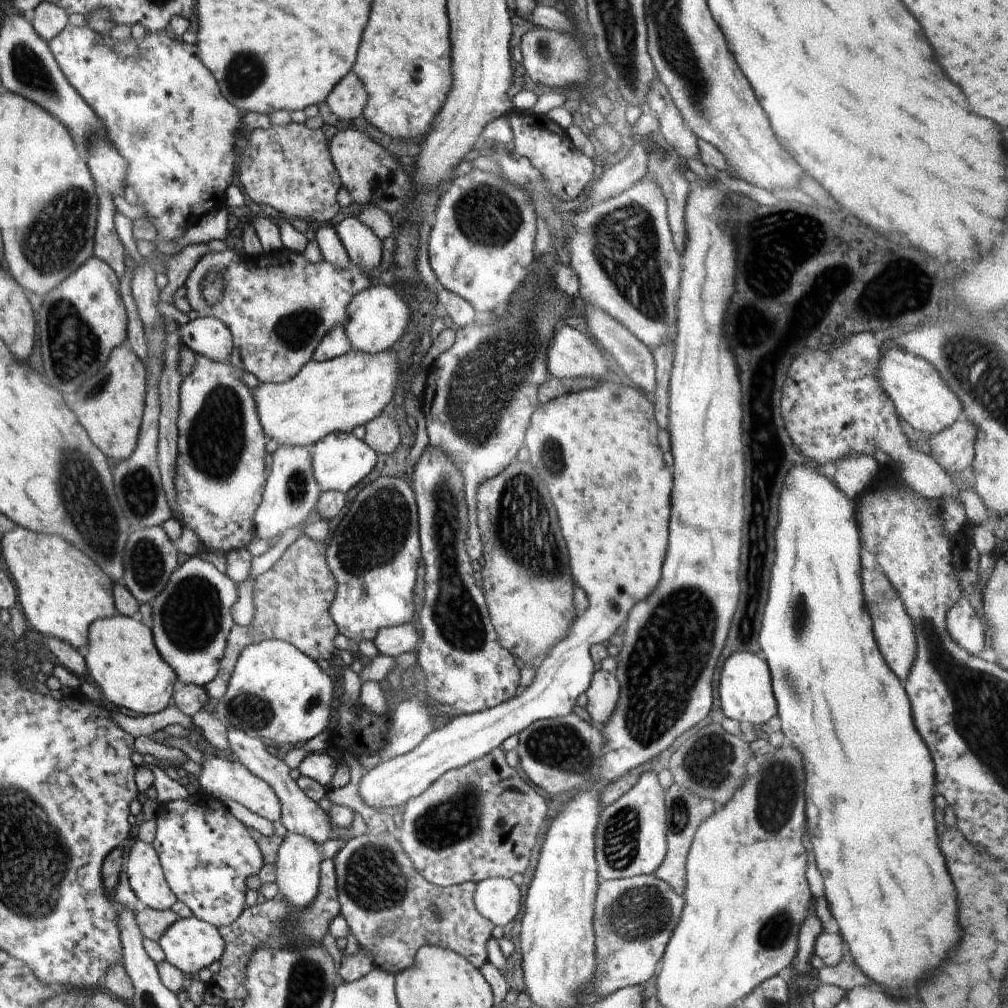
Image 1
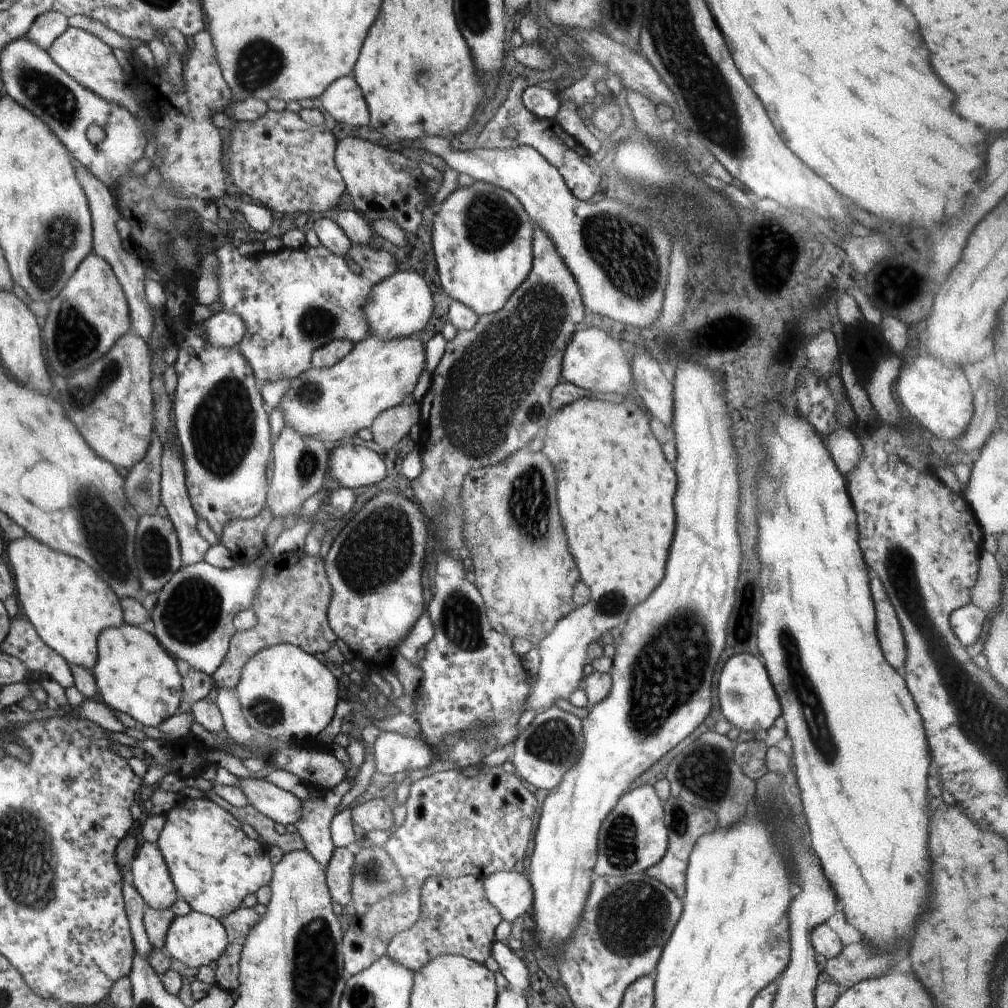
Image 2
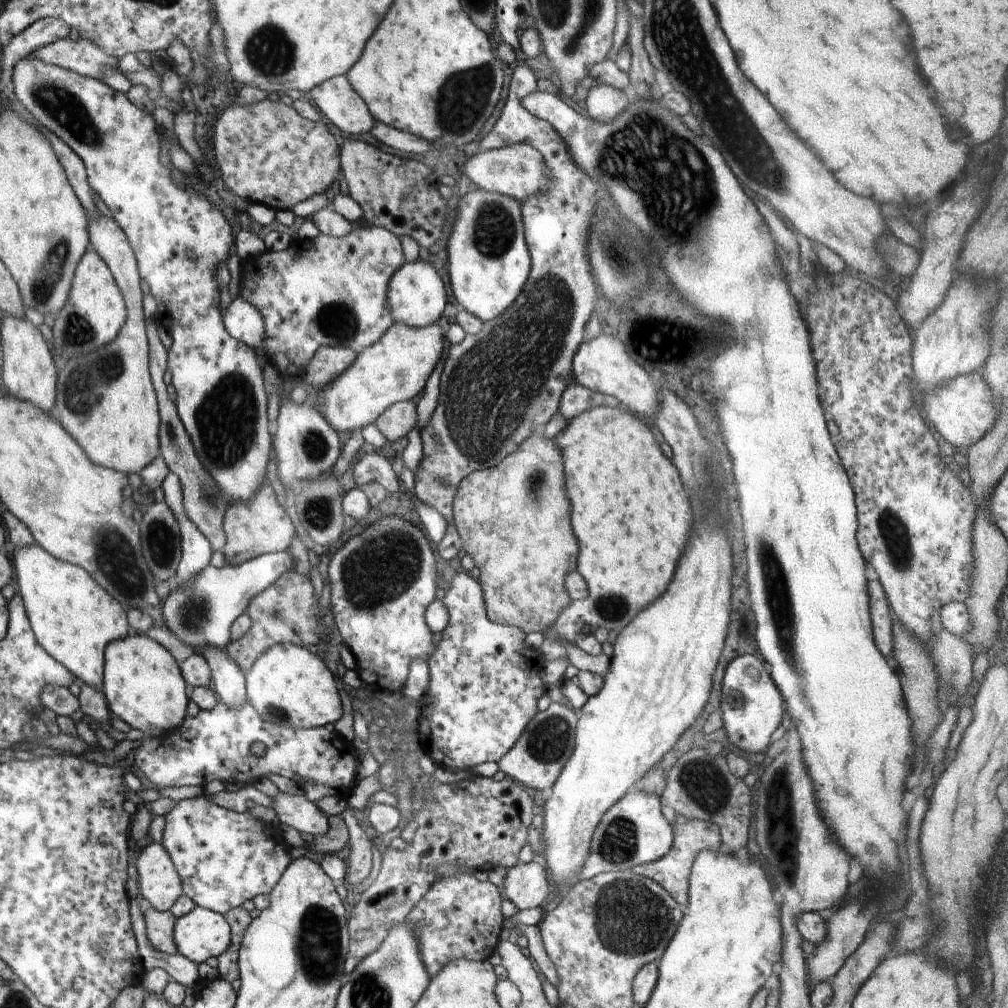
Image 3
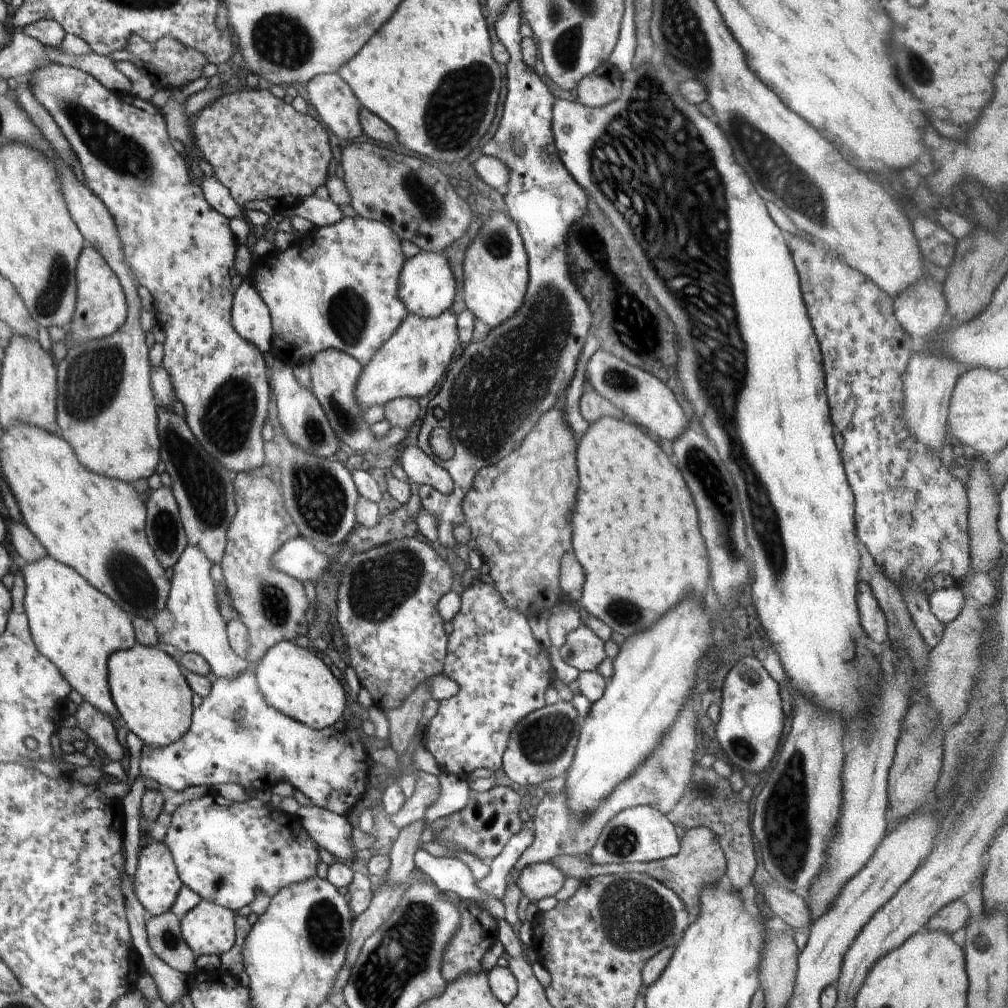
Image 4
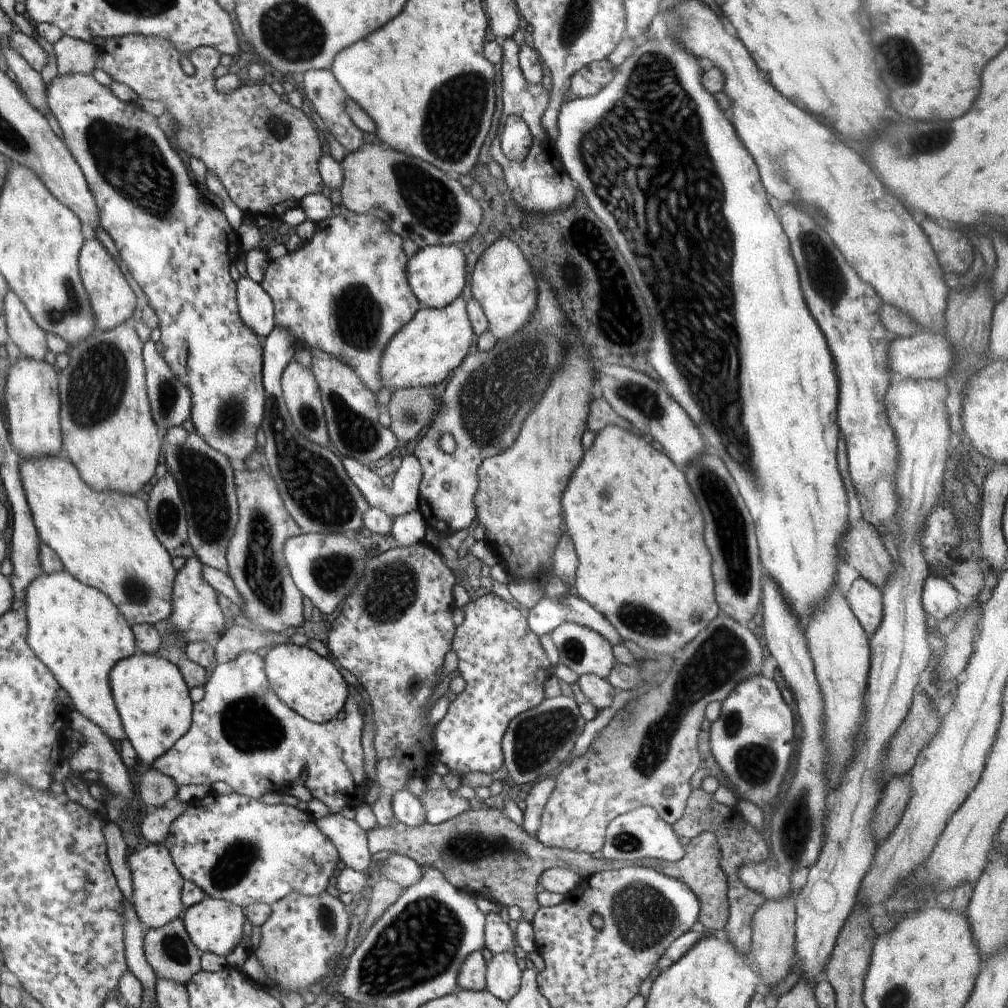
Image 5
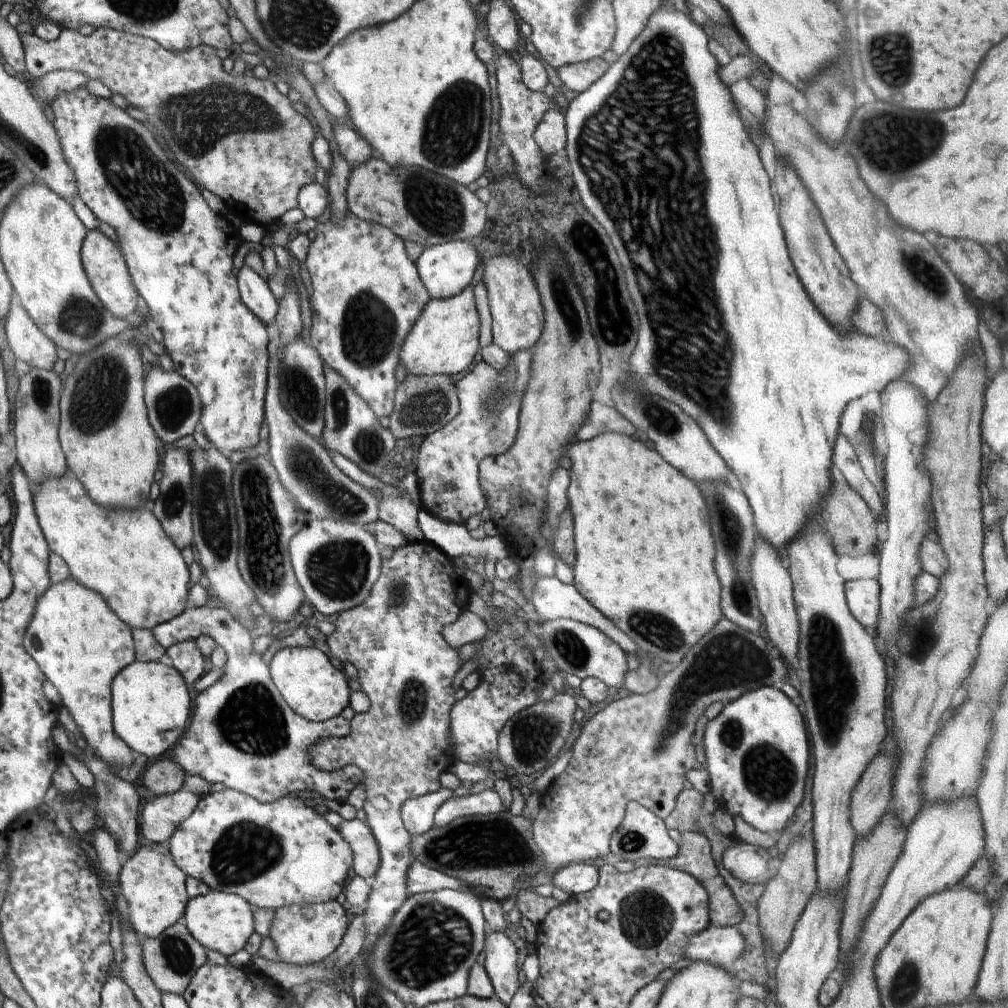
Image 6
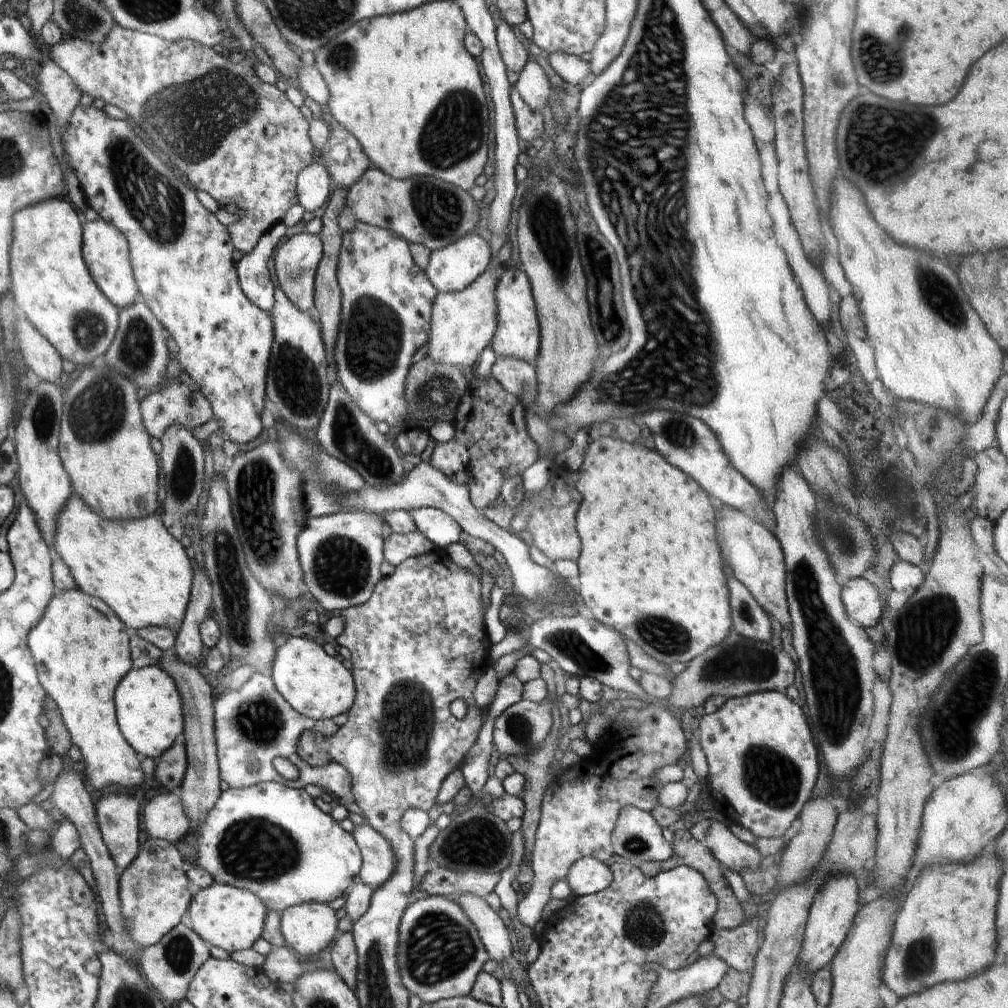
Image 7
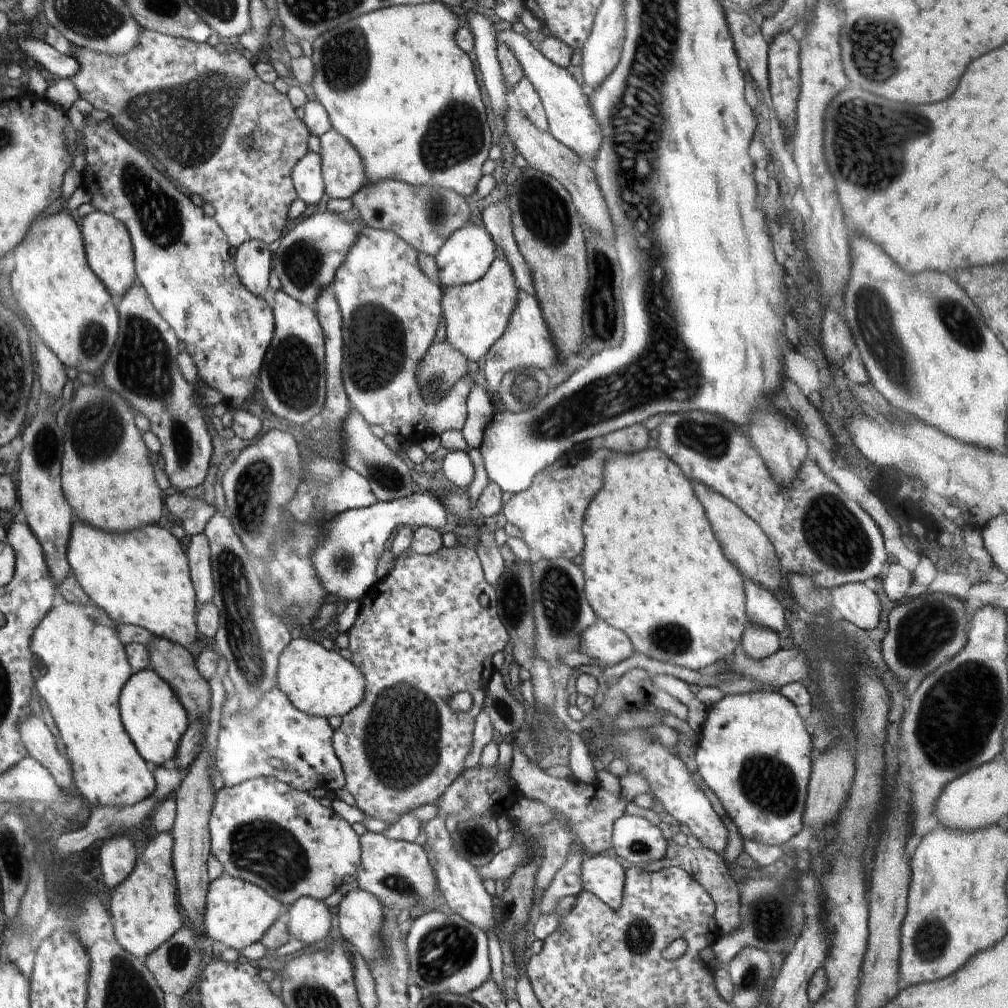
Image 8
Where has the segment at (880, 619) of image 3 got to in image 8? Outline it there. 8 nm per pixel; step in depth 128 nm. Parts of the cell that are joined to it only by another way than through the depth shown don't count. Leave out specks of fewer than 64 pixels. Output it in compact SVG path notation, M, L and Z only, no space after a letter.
M864 583L833 587L830 591L834 613L864 630L874 630L882 614L878 596Z

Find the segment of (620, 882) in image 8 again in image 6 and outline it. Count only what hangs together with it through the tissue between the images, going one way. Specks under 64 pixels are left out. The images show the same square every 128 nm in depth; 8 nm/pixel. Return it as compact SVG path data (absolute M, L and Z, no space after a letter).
M574 861L551 874L552 884L572 896L576 893L590 892L598 882L599 868L592 864Z

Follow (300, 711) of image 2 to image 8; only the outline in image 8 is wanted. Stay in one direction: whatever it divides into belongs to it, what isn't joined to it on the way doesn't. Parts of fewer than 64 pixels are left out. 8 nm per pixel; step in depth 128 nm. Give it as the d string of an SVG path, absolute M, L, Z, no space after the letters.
M306 638L291 639L278 660L276 687L308 716L343 717L362 702L365 684L364 675L340 655L338 648L327 650L322 643Z

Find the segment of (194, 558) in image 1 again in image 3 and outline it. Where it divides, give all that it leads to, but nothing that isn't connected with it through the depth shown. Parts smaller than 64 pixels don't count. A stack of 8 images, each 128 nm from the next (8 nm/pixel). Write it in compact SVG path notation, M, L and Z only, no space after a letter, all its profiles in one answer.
M284 550L264 553L238 566L224 565L217 568L208 564L204 570L198 570L190 582L174 587L162 602L162 616L166 622L164 626L174 634L174 638L191 647L194 653L208 650L208 646L218 650L225 648L231 641L232 623L245 612L250 600L262 594L268 585L294 566L294 558Z

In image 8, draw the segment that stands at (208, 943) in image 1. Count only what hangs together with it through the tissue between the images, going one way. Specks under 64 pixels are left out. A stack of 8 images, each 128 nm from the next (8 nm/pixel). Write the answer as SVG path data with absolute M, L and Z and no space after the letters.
M223 873L208 886L208 894L204 902L204 918L202 918L202 926L205 930L203 934L226 944L228 948L240 951L263 937L266 930L276 922L283 907L280 901L262 890L260 886L254 886L250 882Z

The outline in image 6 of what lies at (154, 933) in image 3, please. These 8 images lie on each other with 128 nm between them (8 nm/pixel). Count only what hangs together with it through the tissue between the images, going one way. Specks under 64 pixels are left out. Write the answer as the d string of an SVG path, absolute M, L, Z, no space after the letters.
M182 919L169 926L156 938L143 938L141 947L142 962L156 988L162 993L180 995L186 990L193 974L196 974L196 971L206 963L206 952L208 950L204 946L200 946L199 942L196 942Z

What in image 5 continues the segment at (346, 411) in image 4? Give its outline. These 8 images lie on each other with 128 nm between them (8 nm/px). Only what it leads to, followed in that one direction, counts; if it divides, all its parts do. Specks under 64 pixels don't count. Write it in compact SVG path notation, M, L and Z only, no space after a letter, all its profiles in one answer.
M319 348L309 349L312 355L311 371L318 382L331 447L341 457L354 458L369 468L374 466L378 460L395 450L398 444L396 434L380 424L381 410L377 407L374 392L362 382L362 378L358 378L350 366L346 366L346 362Z

